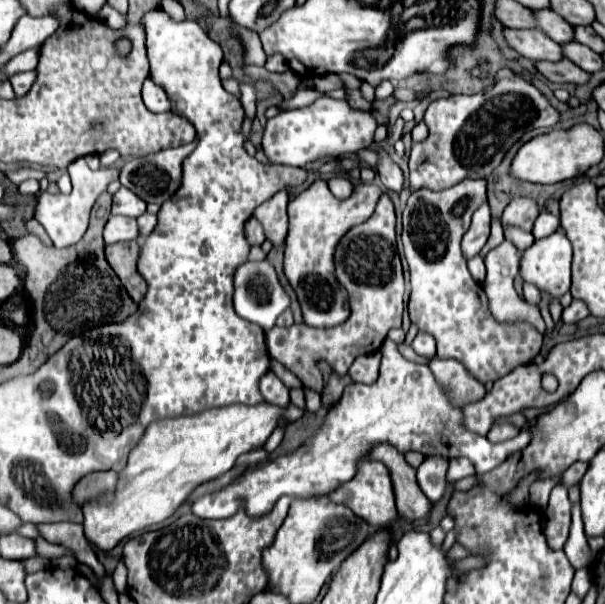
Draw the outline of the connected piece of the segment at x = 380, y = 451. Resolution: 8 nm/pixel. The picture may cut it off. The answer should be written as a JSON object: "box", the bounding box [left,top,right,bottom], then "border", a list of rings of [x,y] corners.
{"box":[371,445,429,521],"border":[[[375,445],[375,449],[371,451],[371,459],[381,461],[383,465],[387,465],[387,469],[391,469],[395,505],[399,515],[409,521],[427,517],[429,499],[419,489],[415,469],[405,461],[405,457],[397,449],[391,449],[391,445]]]}

